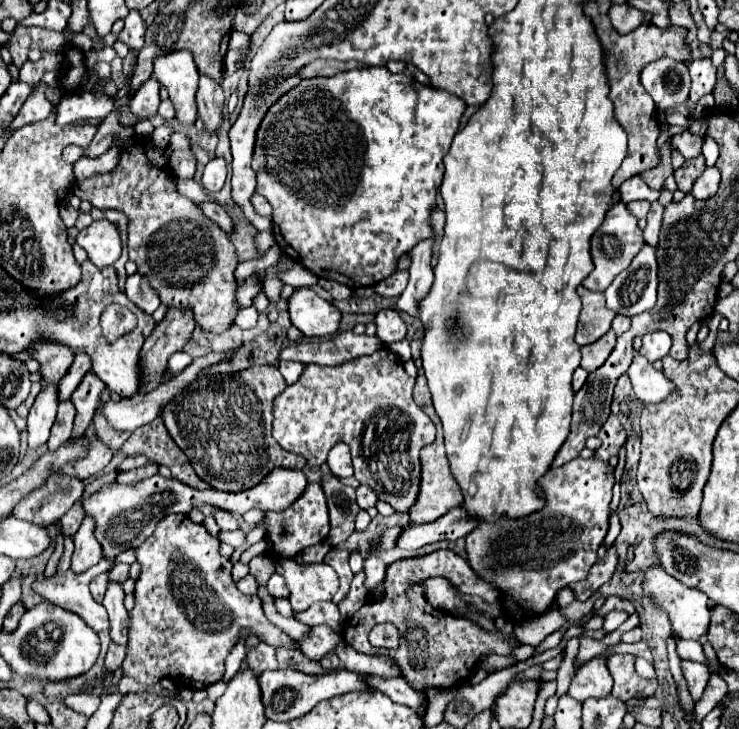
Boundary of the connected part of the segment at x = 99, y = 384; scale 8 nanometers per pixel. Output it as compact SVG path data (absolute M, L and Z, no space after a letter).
M90 370L80 386L74 390L72 394L72 402L76 406L76 420L74 420L74 426L76 428L88 428L92 418L94 418L94 410L96 410L96 404L100 404L100 396L102 392L106 390L106 384Z

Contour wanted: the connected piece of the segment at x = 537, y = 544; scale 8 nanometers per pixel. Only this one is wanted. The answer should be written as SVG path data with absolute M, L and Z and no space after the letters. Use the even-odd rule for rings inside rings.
M570 460L560 468L552 468L538 480L538 488L544 496L544 508L532 512L524 518L500 516L496 522L482 522L466 536L466 554L472 570L488 584L494 584L502 594L502 614L512 622L520 624L528 618L542 616L550 610L556 600L558 590L572 582L584 580L588 570L596 562L596 552L608 532L608 506L612 500L614 468L608 462L590 460Z

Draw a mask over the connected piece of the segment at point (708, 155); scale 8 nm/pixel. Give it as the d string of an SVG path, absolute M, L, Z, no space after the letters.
M705 136L703 139L702 155L708 167L715 165L719 156L718 144L709 136Z

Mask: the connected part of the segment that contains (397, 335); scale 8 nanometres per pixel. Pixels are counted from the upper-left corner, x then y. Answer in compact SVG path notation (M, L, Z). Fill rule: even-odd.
M380 310L375 315L374 322L377 326L376 336L386 344L398 342L398 340L402 340L406 336L406 324L402 322L402 318L400 318L400 314L396 310Z

